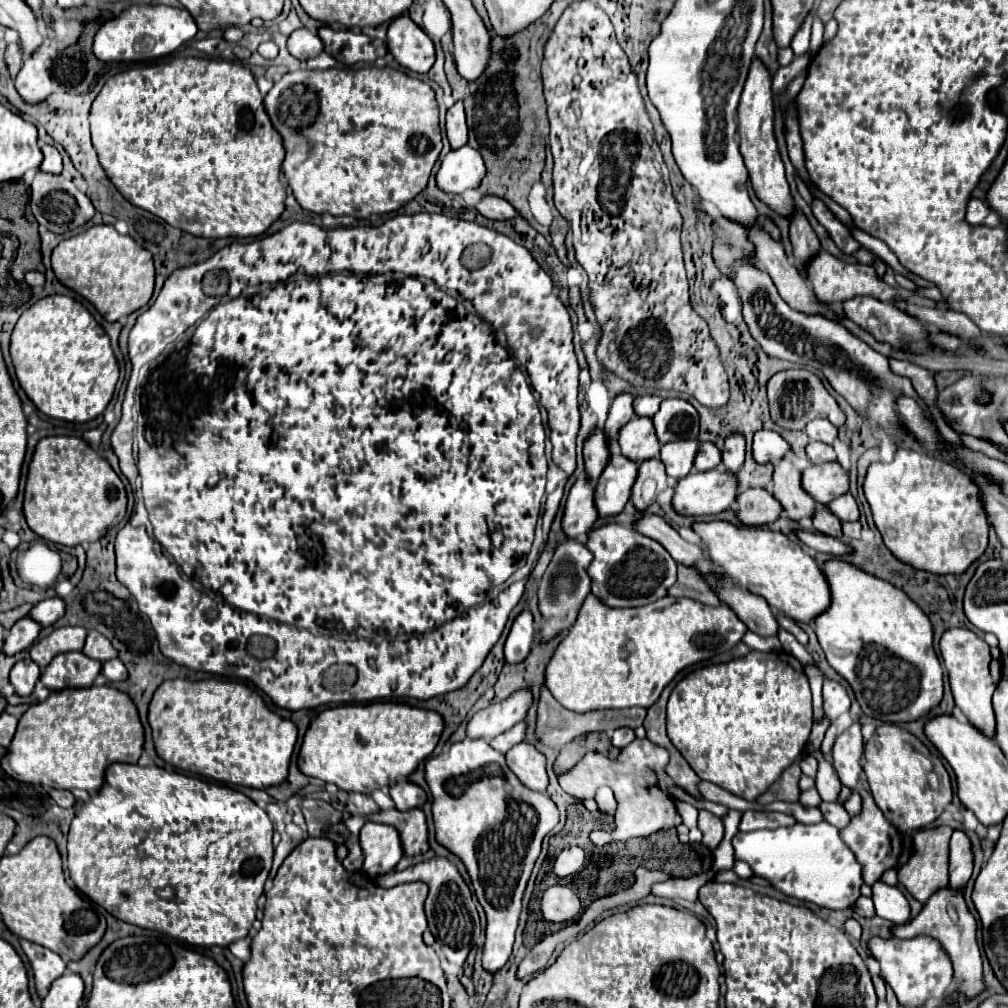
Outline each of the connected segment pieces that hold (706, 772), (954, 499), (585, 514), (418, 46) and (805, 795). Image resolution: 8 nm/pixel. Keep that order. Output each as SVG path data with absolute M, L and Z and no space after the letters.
M750 651L746 657L728 661L728 663L720 663L720 665L710 665L710 667L702 667L692 671L690 675L686 675L682 681L676 683L670 699L668 699L668 715L666 715L666 727L668 727L668 737L674 743L674 747L684 755L684 759L688 761L688 765L696 771L696 775L704 781L710 781L746 801L756 801L780 775L786 767L790 767L802 753L804 747L808 743L810 737L810 729L812 729L812 691L810 691L810 681L808 675L804 673L804 667L786 651L774 651L774 653L762 653L762 651Z
M898 449L890 463L872 463L868 467L864 495L886 547L916 569L958 575L988 545L988 513L980 489L970 475L952 463L914 449Z
M580 477L570 489L566 509L562 515L562 531L568 539L584 539L592 531L594 521L598 519L594 507L594 483Z
M400 15L390 23L388 51L398 65L416 73L428 73L434 65L432 39L408 15Z
M806 790L801 792L799 802L804 806L818 806L822 800L817 790Z

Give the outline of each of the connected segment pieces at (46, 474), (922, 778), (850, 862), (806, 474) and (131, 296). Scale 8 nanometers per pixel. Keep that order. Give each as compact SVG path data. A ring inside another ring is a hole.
M44 437L34 451L30 469L28 469L28 481L26 481L26 495L24 495L24 515L28 527L52 541L62 545L80 545L80 543L92 543L100 539L108 527L118 525L126 517L126 489L120 477L114 473L110 463L100 457L86 441L78 437Z
M880 725L864 747L862 765L870 793L884 817L902 833L930 825L952 801L950 775L942 761L934 757L912 733L898 725Z
M822 821L816 825L792 825L774 831L736 833L732 839L734 857L746 861L754 875L766 879L788 897L816 903L826 909L850 909L860 897L860 863L840 839L838 829Z
M838 463L814 465L802 471L802 485L816 503L826 505L848 493L848 473Z
M94 225L62 241L52 251L52 269L62 285L88 299L106 321L118 321L144 307L154 291L152 255L130 235L120 235L112 225Z

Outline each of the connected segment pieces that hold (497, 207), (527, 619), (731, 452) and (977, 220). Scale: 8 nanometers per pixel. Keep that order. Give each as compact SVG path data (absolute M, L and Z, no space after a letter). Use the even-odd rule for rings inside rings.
M486 195L486 197L482 197L482 199L476 203L474 209L476 209L480 215L484 215L486 219L506 221L506 219L516 217L514 207L512 207L508 201L496 197L496 195Z
M522 611L510 633L508 633L508 639L504 643L504 657L506 657L506 663L522 663L530 649L532 649L532 641L534 641L534 623L532 623L532 615L530 611Z
M730 435L726 439L726 445L722 449L722 465L726 471L732 471L732 475L738 473L744 463L744 447L746 443L742 435Z
M972 199L966 209L966 221L970 225L980 225L988 213L990 213L990 209L982 199Z

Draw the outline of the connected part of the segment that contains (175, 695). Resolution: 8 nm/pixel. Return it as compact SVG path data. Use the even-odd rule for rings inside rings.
M210 677L204 681L188 681L188 679L164 681L152 697L148 721L152 727L156 753L164 761L184 771L202 777L212 777L220 783L246 785L256 789L268 789L272 785L282 783L288 777L290 759L298 739L298 727L294 721L284 719L274 711L270 711L264 699L248 685L221 677Z

